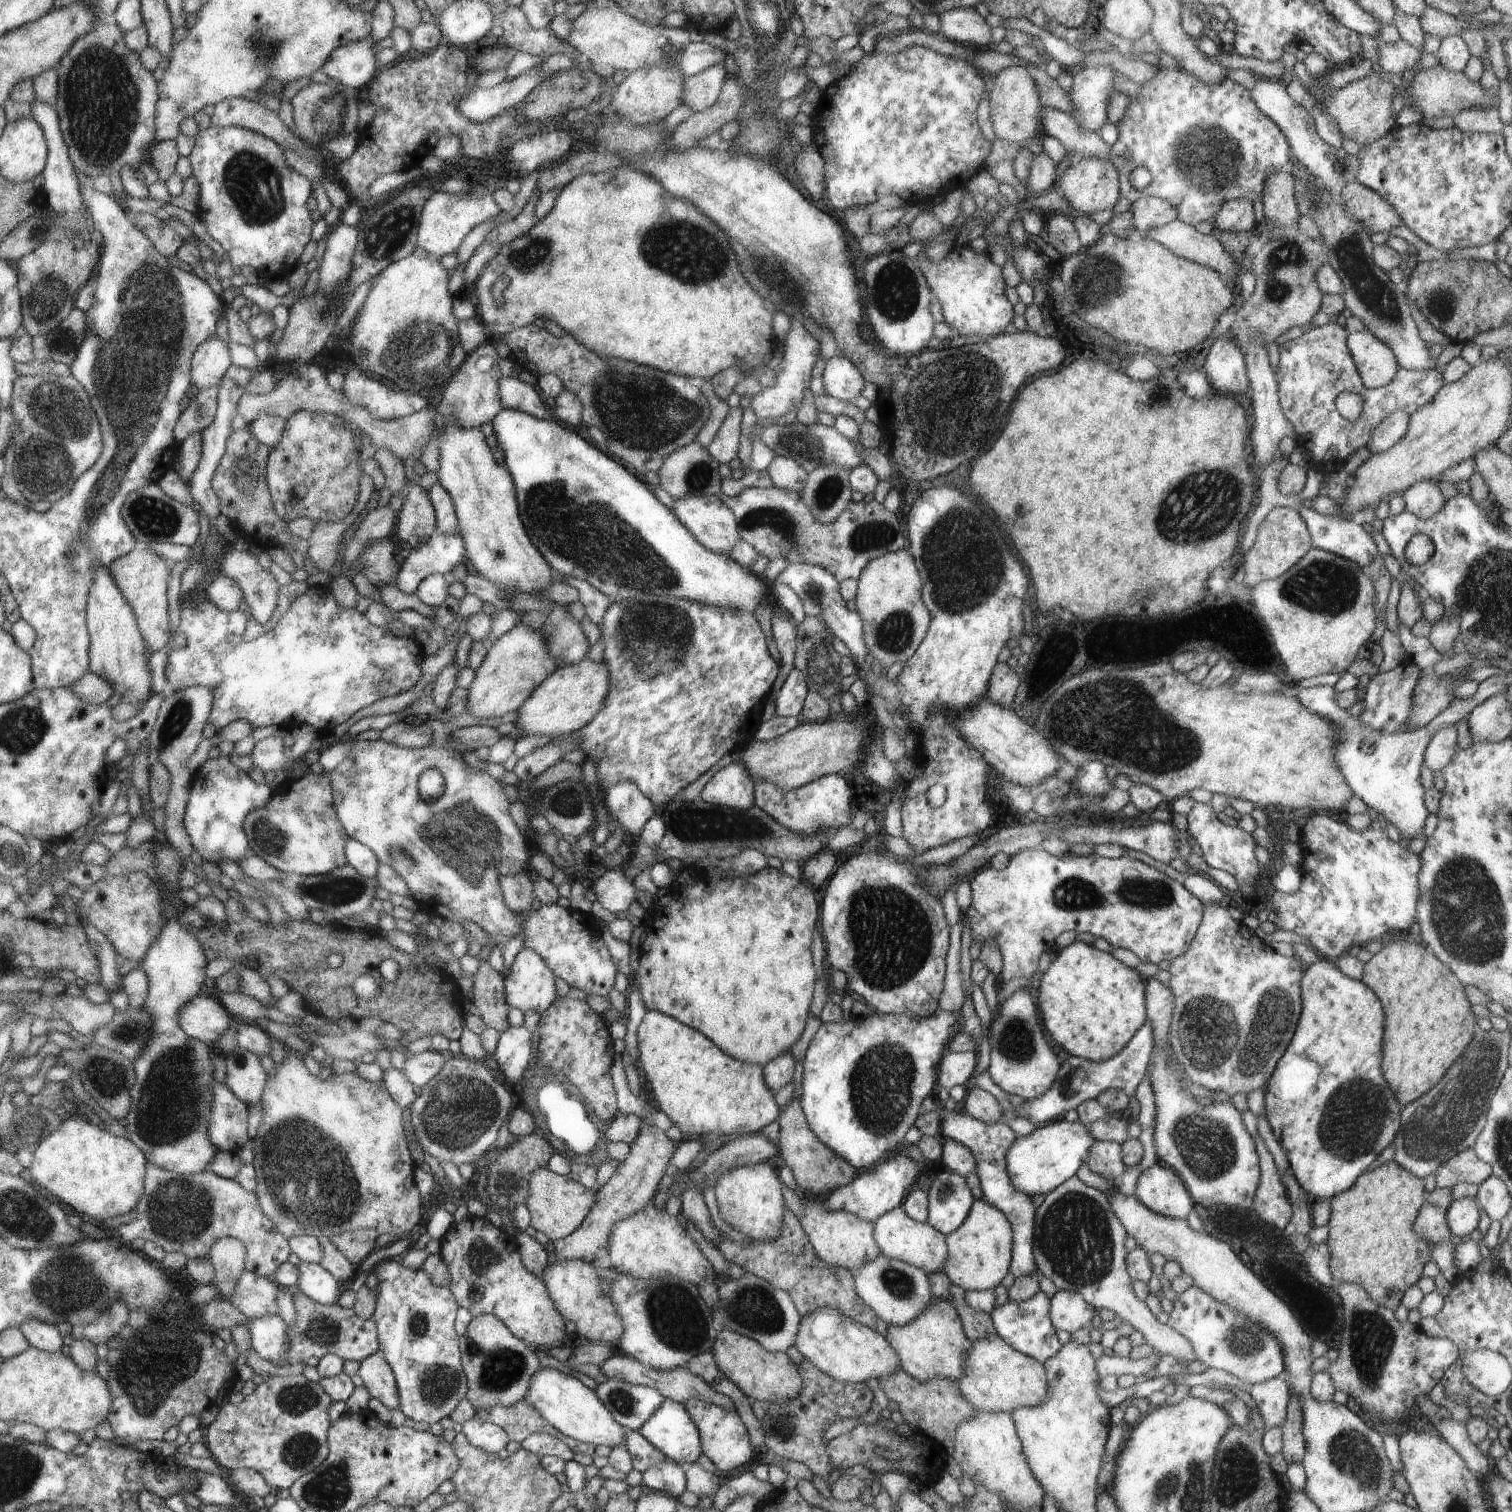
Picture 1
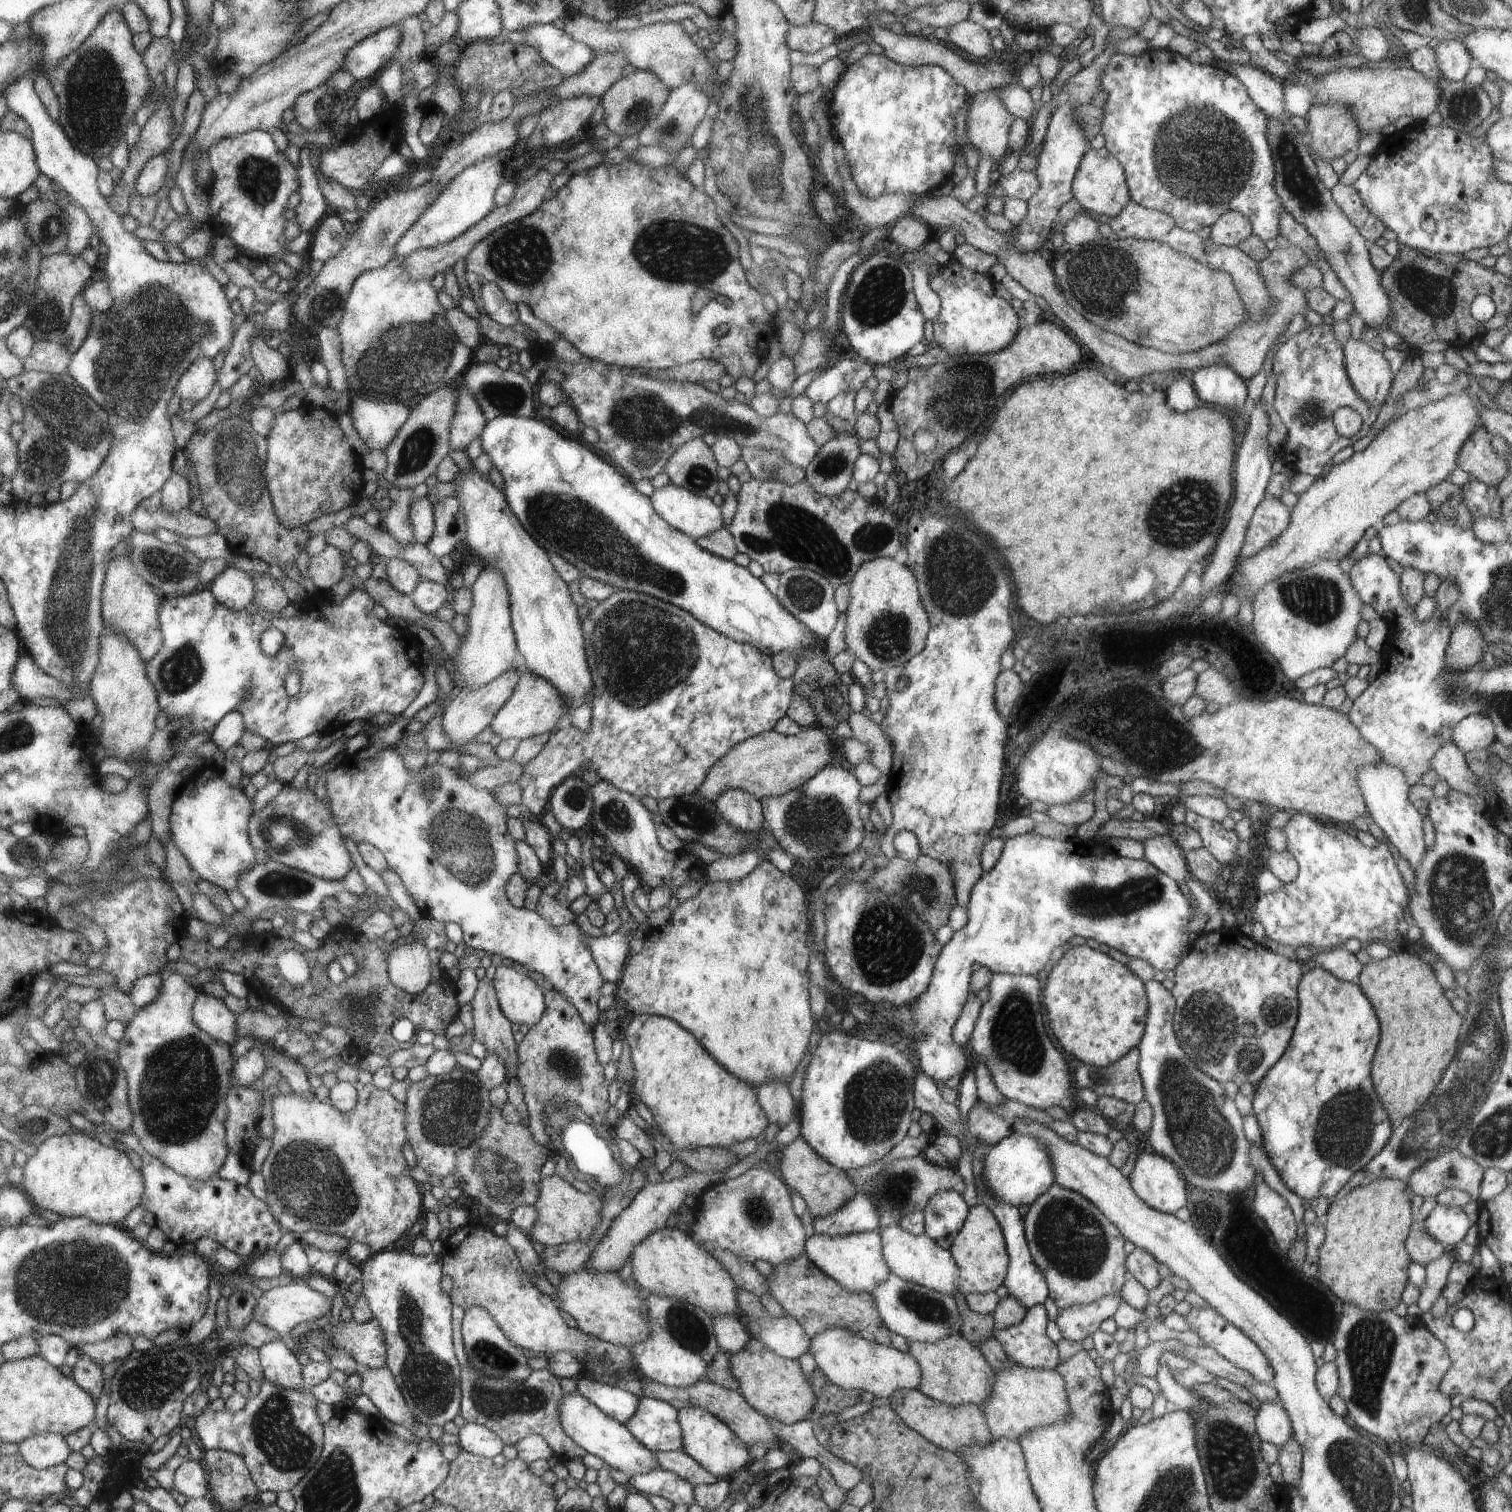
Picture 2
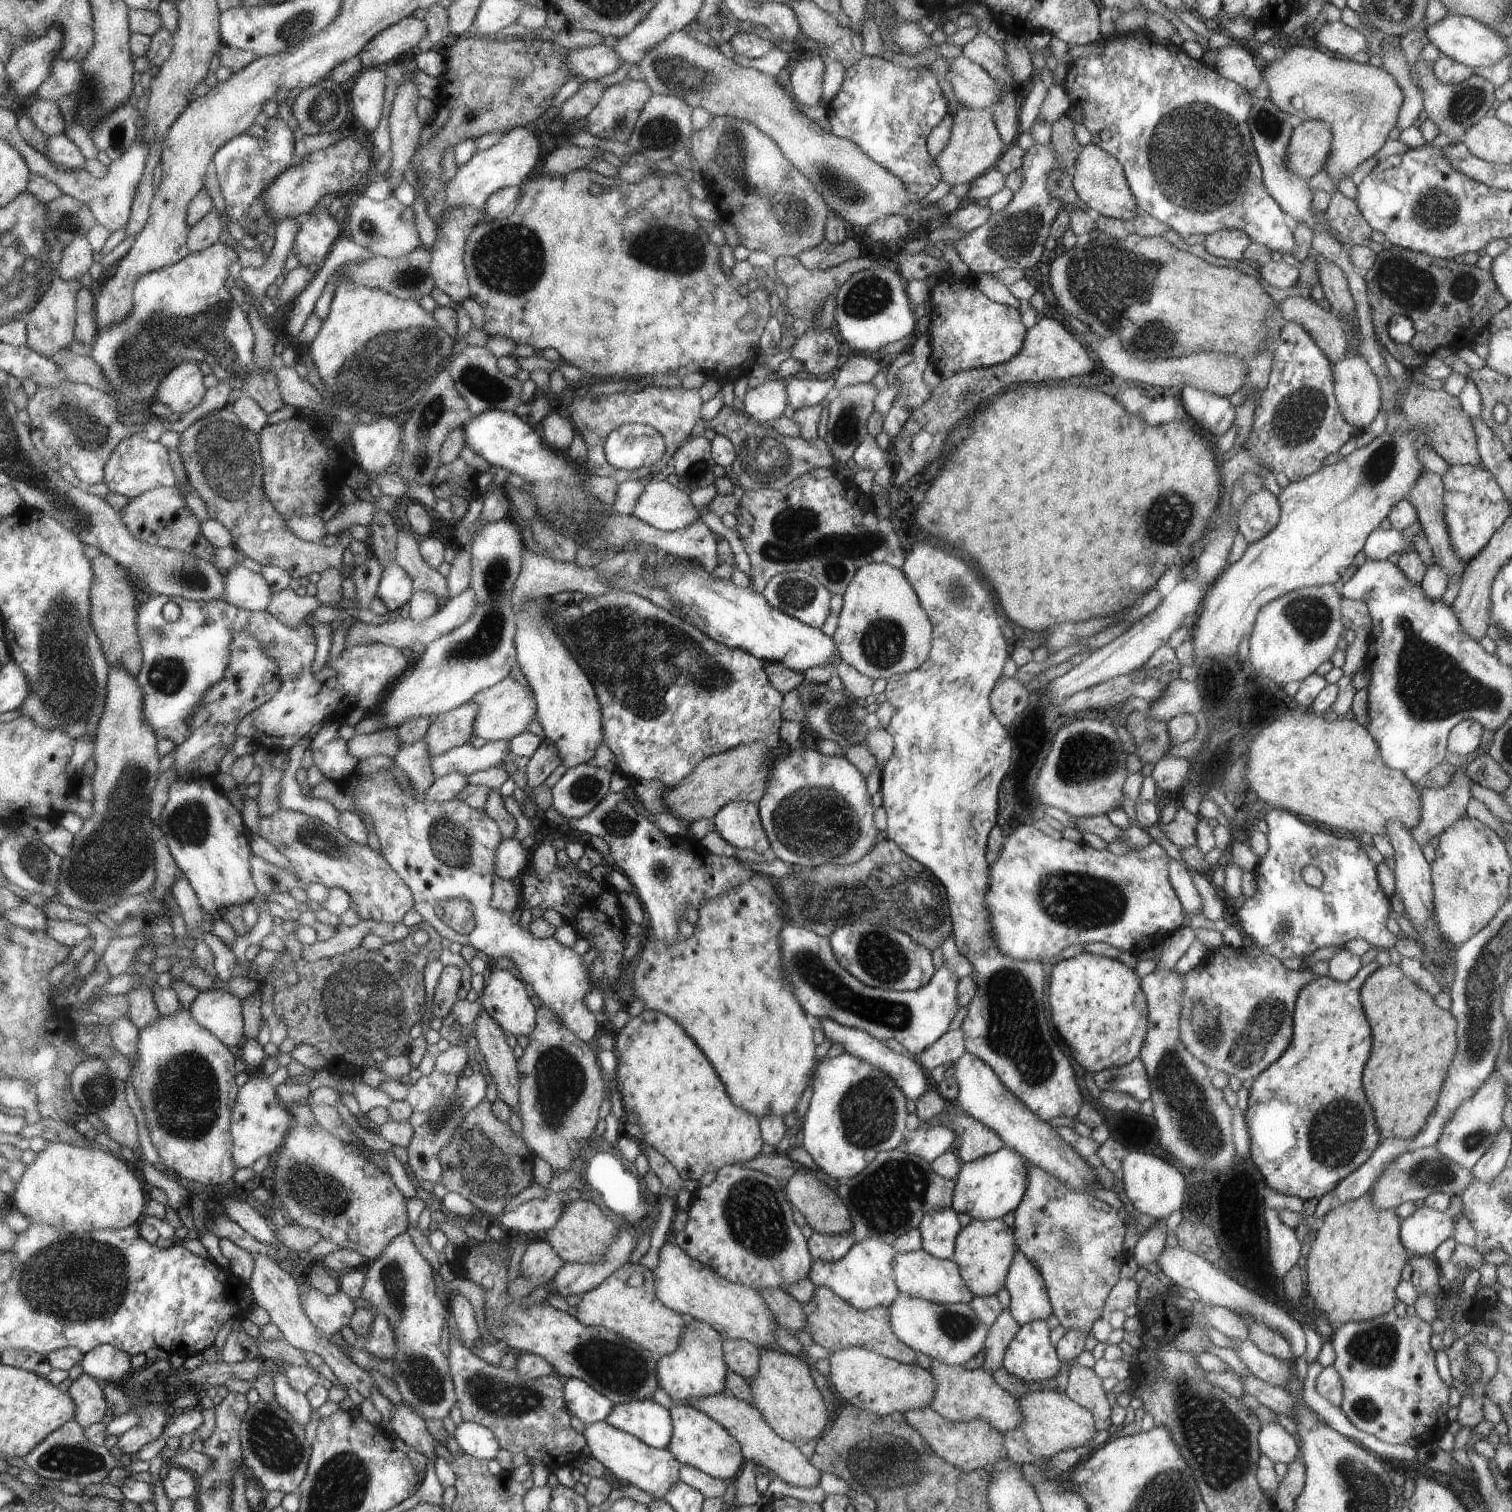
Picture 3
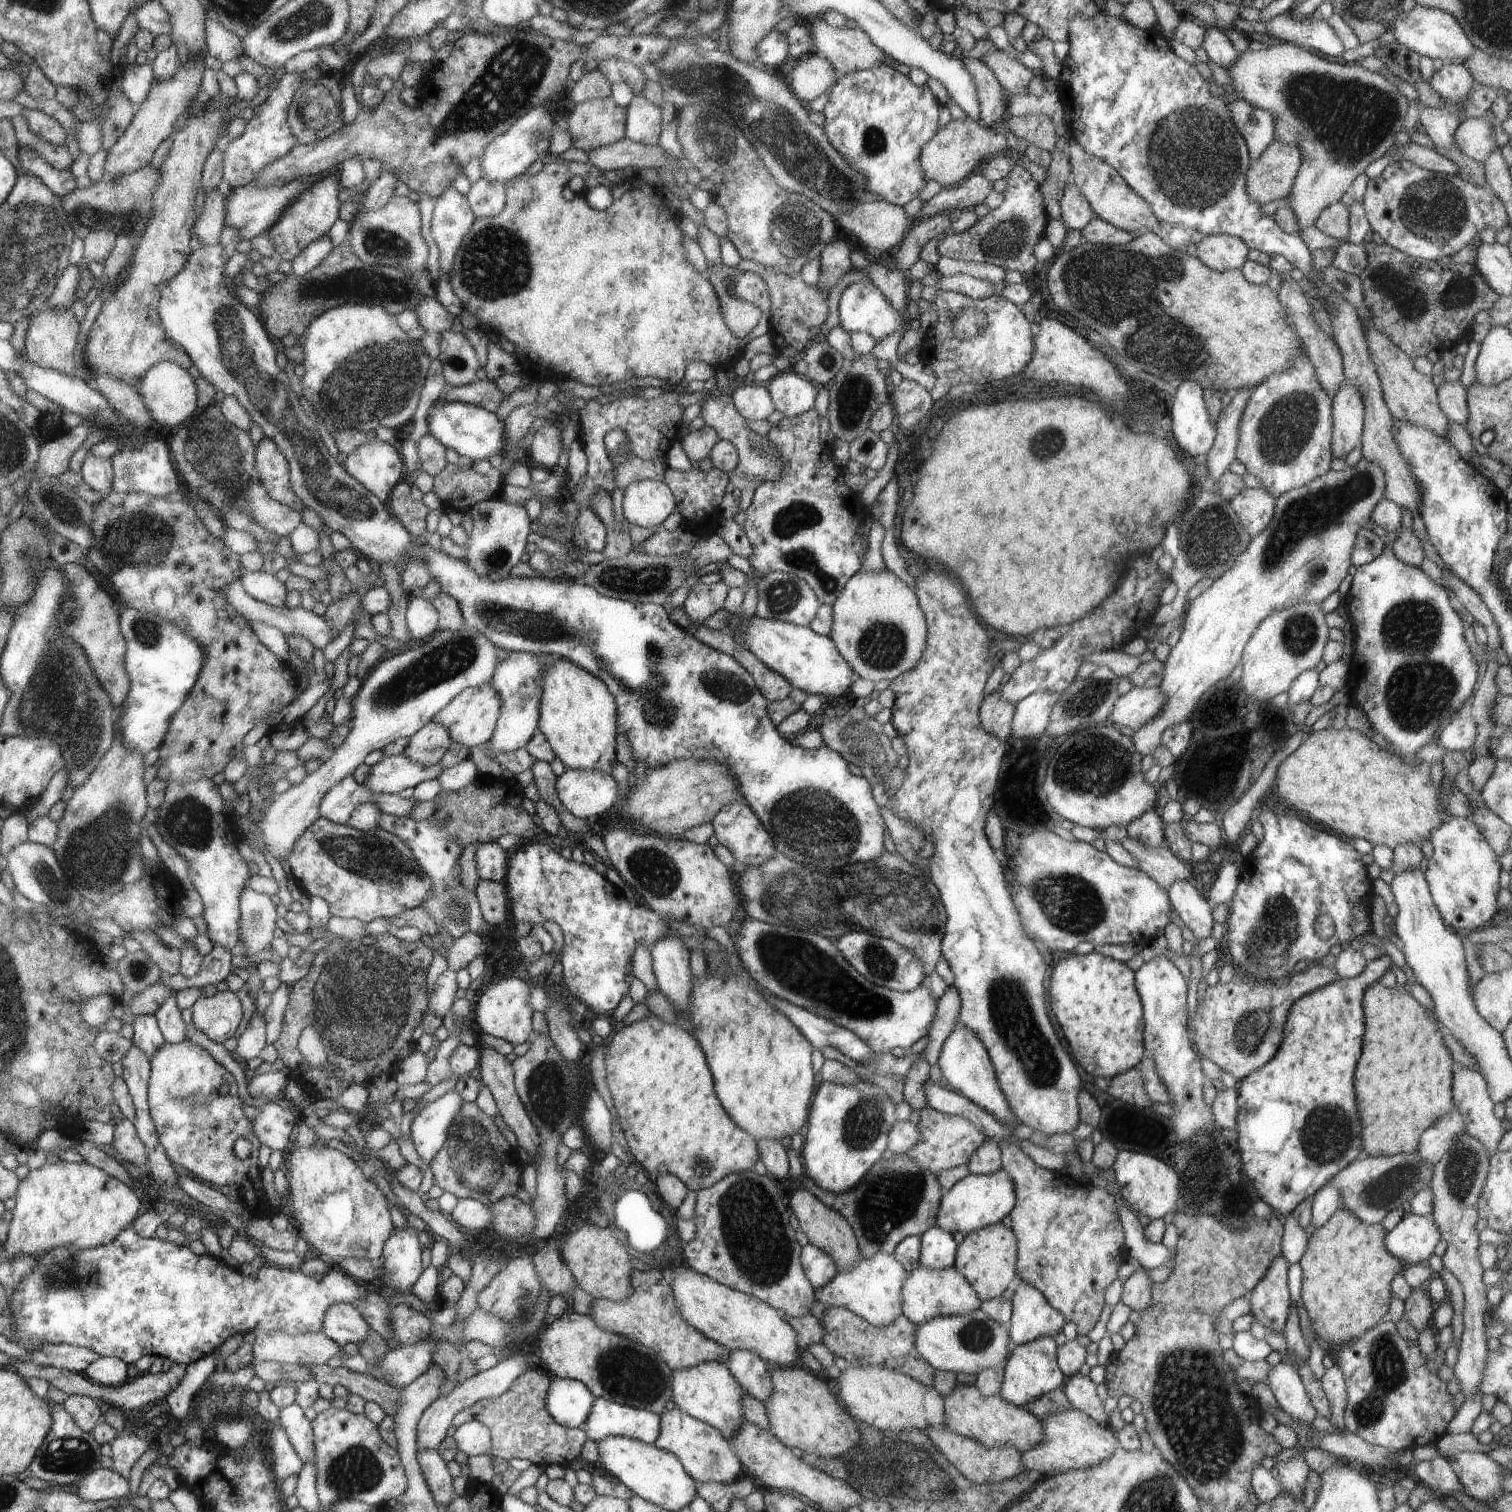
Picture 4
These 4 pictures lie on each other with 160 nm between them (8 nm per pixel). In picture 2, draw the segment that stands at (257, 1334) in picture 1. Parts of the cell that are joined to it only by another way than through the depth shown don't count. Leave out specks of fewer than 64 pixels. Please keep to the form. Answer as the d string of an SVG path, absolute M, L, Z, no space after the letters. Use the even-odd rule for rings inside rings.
M281 1340L266 1342L257 1349L265 1380L282 1388L306 1391L302 1368L297 1360L297 1348Z

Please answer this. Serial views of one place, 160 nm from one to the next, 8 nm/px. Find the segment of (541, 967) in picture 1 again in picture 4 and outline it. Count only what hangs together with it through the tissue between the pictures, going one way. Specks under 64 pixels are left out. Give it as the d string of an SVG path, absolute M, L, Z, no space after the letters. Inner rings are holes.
M504 976L489 984L486 990L478 993L473 1003L471 1019L476 1020L481 1032L486 1032L496 1038L502 1038L516 1046L528 1042L532 1038L532 1008L530 1008L530 988L526 982L514 976Z

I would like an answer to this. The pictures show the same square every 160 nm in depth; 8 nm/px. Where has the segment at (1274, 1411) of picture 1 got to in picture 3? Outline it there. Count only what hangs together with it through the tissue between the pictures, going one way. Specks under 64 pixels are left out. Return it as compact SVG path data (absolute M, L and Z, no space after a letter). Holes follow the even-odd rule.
M1280 1422L1264 1424L1258 1434L1260 1453L1268 1456L1272 1463L1290 1464L1299 1454L1298 1444Z

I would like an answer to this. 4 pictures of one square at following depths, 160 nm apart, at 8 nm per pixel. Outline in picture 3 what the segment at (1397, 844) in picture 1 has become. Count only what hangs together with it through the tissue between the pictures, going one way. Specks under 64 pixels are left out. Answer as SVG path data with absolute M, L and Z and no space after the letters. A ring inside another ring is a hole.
M1268 807L1264 814L1268 824L1268 853L1261 858L1252 874L1256 874L1257 887L1253 889L1242 908L1236 912L1237 927L1245 936L1247 943L1256 944L1265 954L1282 961L1284 958L1299 957L1305 960L1316 950L1334 946L1343 946L1353 939L1363 939L1372 948L1386 950L1393 948L1399 936L1392 934L1387 928L1387 922L1392 910L1391 896L1388 896L1378 882L1377 865L1370 860L1361 843L1352 838L1328 835L1314 824L1306 824L1286 812ZM1310 848L1316 848L1318 854L1312 856ZM1305 866L1318 867L1324 875L1324 883L1320 888L1308 886L1302 879L1301 870Z

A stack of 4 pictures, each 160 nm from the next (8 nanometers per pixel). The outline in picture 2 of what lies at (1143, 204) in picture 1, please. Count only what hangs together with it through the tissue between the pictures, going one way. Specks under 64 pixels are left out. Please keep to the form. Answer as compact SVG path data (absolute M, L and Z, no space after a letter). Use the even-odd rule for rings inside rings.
M1132 200L1122 208L1118 216L1108 220L1117 239L1149 239L1164 241L1166 234L1174 228L1174 220L1165 213L1155 209L1148 209Z

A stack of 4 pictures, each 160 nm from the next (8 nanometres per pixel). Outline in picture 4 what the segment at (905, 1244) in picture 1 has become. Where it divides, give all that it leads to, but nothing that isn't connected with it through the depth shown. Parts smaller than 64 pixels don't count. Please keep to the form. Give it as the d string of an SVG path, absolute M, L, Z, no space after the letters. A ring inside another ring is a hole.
M918 1267L908 1272L909 1278L903 1285L903 1315L915 1325L921 1325L936 1317L969 1315L981 1308L980 1297L972 1285L955 1267L927 1269Z

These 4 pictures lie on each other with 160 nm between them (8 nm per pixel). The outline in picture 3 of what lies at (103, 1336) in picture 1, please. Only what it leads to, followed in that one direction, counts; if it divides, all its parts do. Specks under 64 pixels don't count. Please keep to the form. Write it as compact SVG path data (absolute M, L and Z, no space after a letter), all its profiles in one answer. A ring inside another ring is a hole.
M104 1344L90 1350L80 1363L82 1371L100 1382L121 1385L133 1370L130 1354L116 1346Z

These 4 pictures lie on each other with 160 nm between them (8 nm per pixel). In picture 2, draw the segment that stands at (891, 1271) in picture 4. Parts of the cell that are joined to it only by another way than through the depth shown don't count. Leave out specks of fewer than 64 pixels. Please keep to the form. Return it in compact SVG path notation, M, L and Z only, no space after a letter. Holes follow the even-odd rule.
M879 1231L852 1232L834 1238L814 1233L806 1240L805 1252L824 1274L841 1283L850 1292L871 1294L876 1284L884 1282L890 1276L891 1271L885 1262L884 1243Z

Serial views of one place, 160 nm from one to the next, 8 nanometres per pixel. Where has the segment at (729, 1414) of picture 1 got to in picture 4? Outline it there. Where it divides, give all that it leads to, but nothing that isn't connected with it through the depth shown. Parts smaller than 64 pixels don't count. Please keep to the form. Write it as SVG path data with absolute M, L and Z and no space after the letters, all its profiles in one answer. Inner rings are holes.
M678 1408L665 1410L661 1414L661 1433L654 1441L659 1449L677 1455L690 1476L698 1483L731 1483L740 1474L740 1462L732 1454L724 1435L709 1423L694 1418Z

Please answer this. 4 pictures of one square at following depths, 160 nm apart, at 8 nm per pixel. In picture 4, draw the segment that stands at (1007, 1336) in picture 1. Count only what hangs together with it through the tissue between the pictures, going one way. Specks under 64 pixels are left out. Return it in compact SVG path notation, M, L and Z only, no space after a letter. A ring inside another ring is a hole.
M1040 1337L1031 1343L1013 1346L1005 1364L999 1395L1010 1404L1023 1407L1047 1392L1062 1389L1065 1375L1057 1363L1057 1348L1054 1337Z

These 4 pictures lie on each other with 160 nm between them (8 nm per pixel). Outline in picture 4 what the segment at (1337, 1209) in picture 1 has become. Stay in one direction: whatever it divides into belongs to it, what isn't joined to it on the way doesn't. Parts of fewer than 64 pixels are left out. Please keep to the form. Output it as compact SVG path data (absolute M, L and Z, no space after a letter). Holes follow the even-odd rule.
M1340 1208L1308 1239L1306 1250L1299 1260L1303 1270L1300 1296L1308 1312L1313 1333L1322 1338L1326 1344L1332 1344L1335 1349L1354 1341L1388 1317L1388 1308L1393 1297L1391 1282L1403 1270L1404 1263L1386 1250L1384 1244L1386 1233L1382 1224L1363 1223L1352 1213Z

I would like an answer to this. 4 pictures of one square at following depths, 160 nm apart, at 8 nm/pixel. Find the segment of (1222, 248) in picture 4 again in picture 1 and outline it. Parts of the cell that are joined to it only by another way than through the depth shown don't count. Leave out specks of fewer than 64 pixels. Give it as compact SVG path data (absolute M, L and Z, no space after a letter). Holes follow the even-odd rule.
M1246 198L1228 200L1212 220L1214 226L1223 231L1254 231L1256 223L1253 203Z

